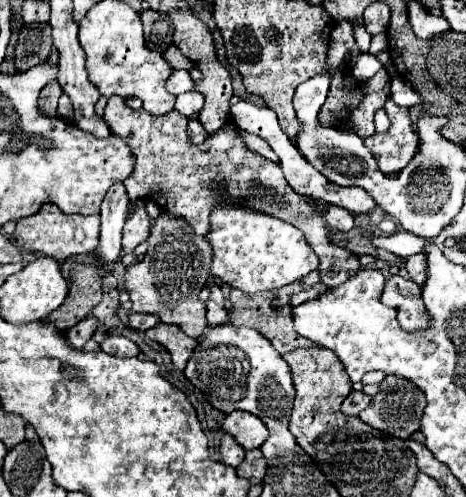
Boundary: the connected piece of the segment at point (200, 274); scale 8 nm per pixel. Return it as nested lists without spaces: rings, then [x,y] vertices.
[[[162,212],[154,220],[144,260],[126,270],[126,290],[132,300],[132,312],[154,314],[166,324],[178,324],[190,338],[200,338],[208,330],[208,320],[206,304],[198,294],[212,282],[210,264],[212,248],[206,236],[198,236],[180,216]]]

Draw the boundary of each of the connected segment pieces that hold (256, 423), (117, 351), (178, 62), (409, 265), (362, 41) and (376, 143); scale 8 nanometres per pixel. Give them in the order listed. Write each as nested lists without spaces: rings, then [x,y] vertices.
[[[238,410],[238,412],[228,414],[222,428],[228,434],[232,434],[244,450],[260,448],[268,438],[268,428],[264,426],[264,422],[250,412],[240,412]]]
[[[108,336],[100,348],[108,354],[114,354],[114,356],[138,356],[140,354],[140,348],[128,340],[126,336]]]
[[[170,46],[170,48],[164,52],[164,56],[166,56],[166,60],[168,60],[174,68],[184,68],[184,70],[192,70],[192,68],[194,68],[192,60],[188,60],[188,58],[180,52],[178,46]]]
[[[420,252],[420,254],[414,254],[414,256],[406,258],[404,268],[410,272],[410,276],[412,276],[412,280],[416,284],[424,284],[426,282],[426,276],[428,276],[428,272],[426,272],[426,254]]]
[[[362,26],[354,28],[354,38],[356,38],[356,46],[358,46],[362,52],[368,52],[368,48],[370,48],[370,34],[368,34]]]
[[[388,98],[384,110],[392,126],[384,134],[368,136],[364,144],[376,158],[380,172],[398,174],[418,150],[418,134],[412,128],[410,108],[398,106],[392,98]]]

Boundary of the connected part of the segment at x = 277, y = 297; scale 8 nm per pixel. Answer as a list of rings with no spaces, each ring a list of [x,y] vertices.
[[[318,270],[310,272],[310,276],[305,276],[301,280],[278,288],[278,290],[258,292],[256,296],[250,296],[250,294],[246,294],[242,290],[232,290],[230,292],[230,302],[232,302],[232,308],[230,308],[230,324],[234,328],[254,328],[254,330],[258,330],[260,334],[264,334],[272,342],[274,348],[280,350],[280,354],[286,354],[288,350],[294,350],[294,348],[308,348],[308,346],[312,346],[312,342],[308,342],[304,336],[300,336],[294,330],[292,306],[290,306],[290,300],[288,300],[286,294],[298,293],[299,291],[310,288],[316,282],[320,282],[320,272]]]

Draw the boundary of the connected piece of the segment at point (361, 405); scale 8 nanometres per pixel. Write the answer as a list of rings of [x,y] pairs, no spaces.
[[[352,390],[352,392],[346,396],[346,400],[342,402],[342,414],[346,414],[346,416],[358,416],[370,402],[372,402],[370,396],[366,396],[364,392]]]

